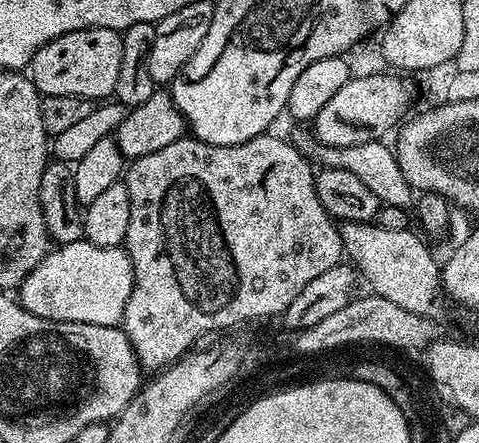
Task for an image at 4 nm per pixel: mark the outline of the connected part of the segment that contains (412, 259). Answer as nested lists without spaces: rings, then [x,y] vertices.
[[[343,222],[340,227],[342,233],[342,246],[349,262],[360,272],[361,278],[370,282],[369,290],[373,294],[385,297],[400,309],[408,309],[417,315],[430,315],[433,312],[434,302],[443,298],[442,276],[440,274],[439,260],[434,260],[432,252],[426,248],[426,243],[418,235],[413,235],[413,230],[407,229],[384,229],[377,222],[347,223]]]

